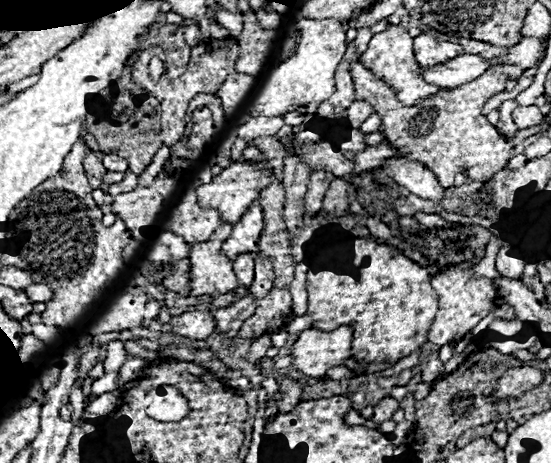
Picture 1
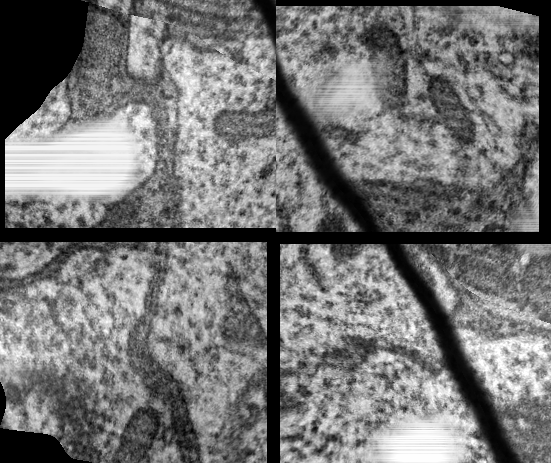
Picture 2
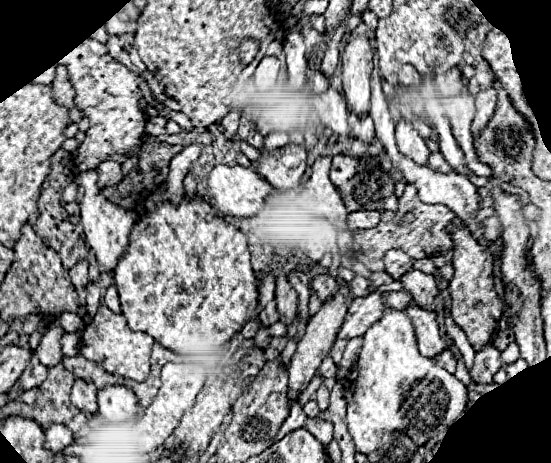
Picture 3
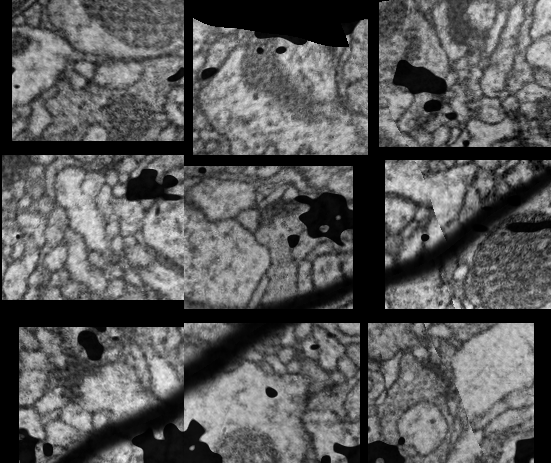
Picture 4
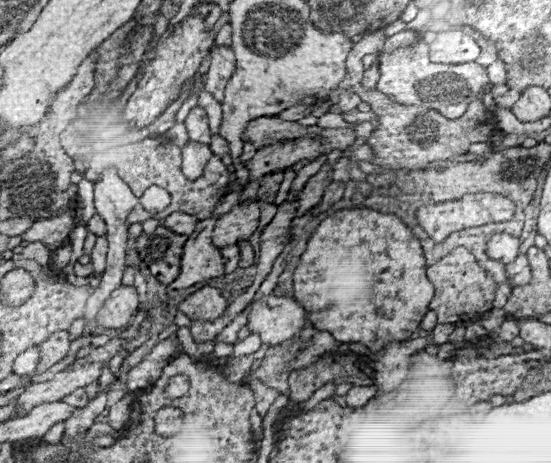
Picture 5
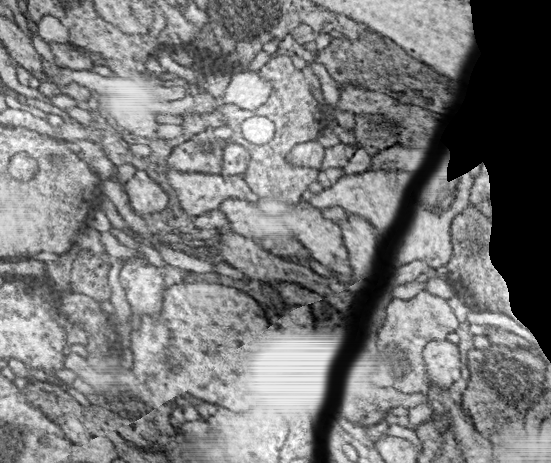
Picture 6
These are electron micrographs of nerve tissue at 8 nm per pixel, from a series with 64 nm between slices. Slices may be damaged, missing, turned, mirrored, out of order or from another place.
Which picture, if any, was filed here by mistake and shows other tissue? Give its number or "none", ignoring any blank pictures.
2

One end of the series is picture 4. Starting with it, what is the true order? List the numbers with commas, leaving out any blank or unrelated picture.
4, 1, 6, 5, 3

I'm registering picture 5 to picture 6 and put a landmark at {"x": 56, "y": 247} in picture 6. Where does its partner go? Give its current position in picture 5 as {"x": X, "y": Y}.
{"x": 246, "y": 396}

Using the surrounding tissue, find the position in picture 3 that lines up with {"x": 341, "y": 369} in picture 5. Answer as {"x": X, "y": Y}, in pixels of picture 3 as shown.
{"x": 139, "y": 187}

